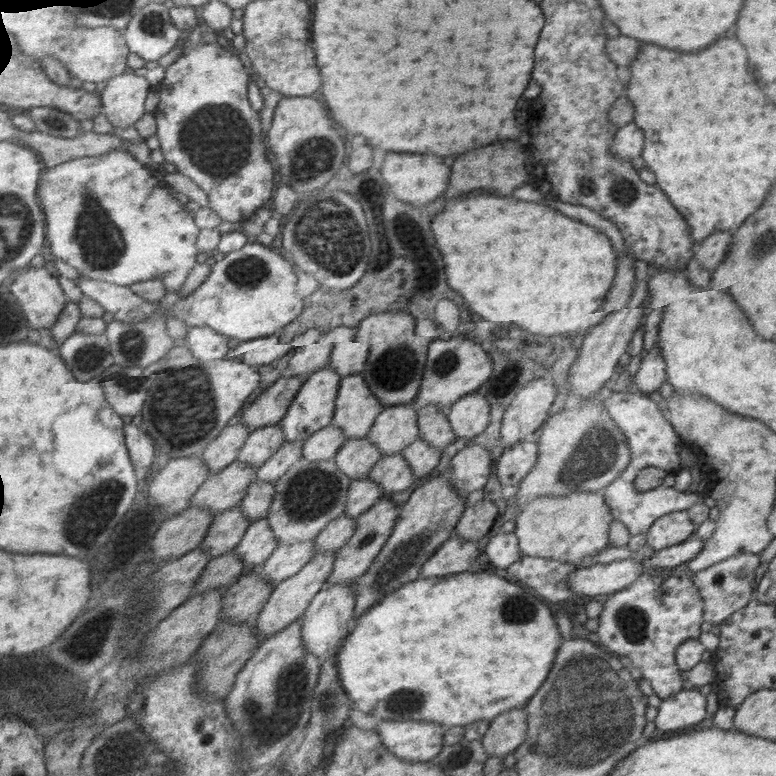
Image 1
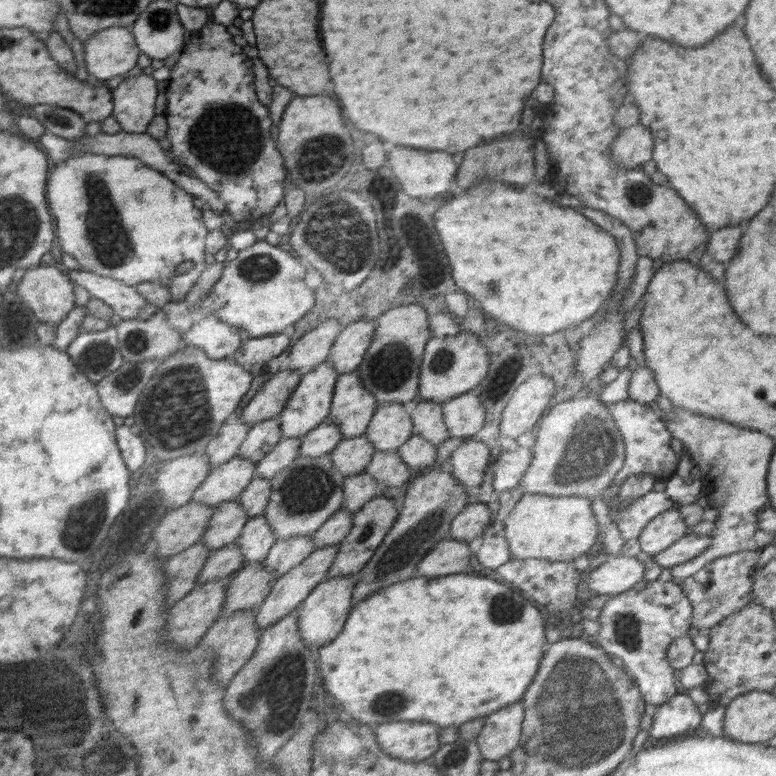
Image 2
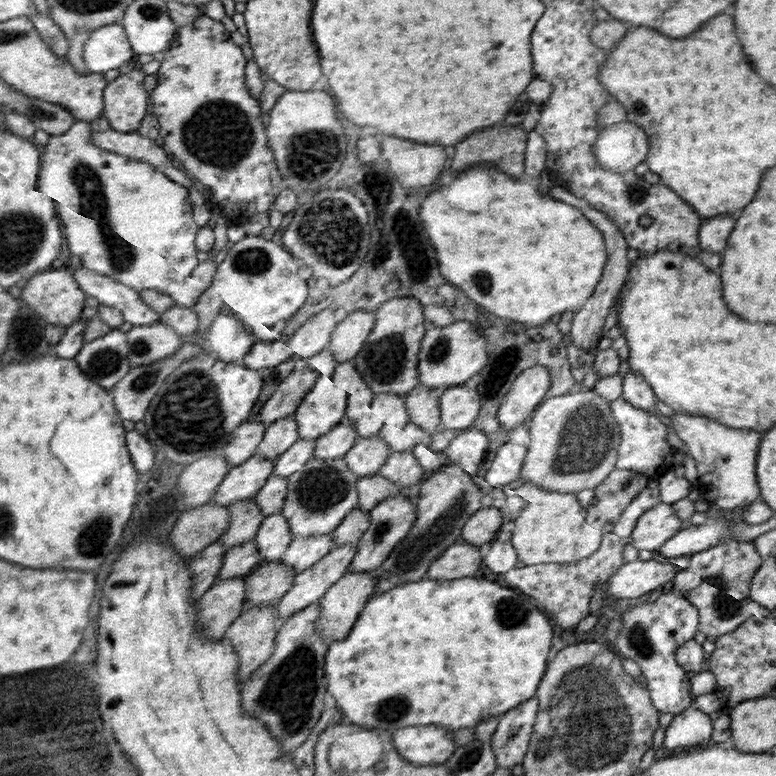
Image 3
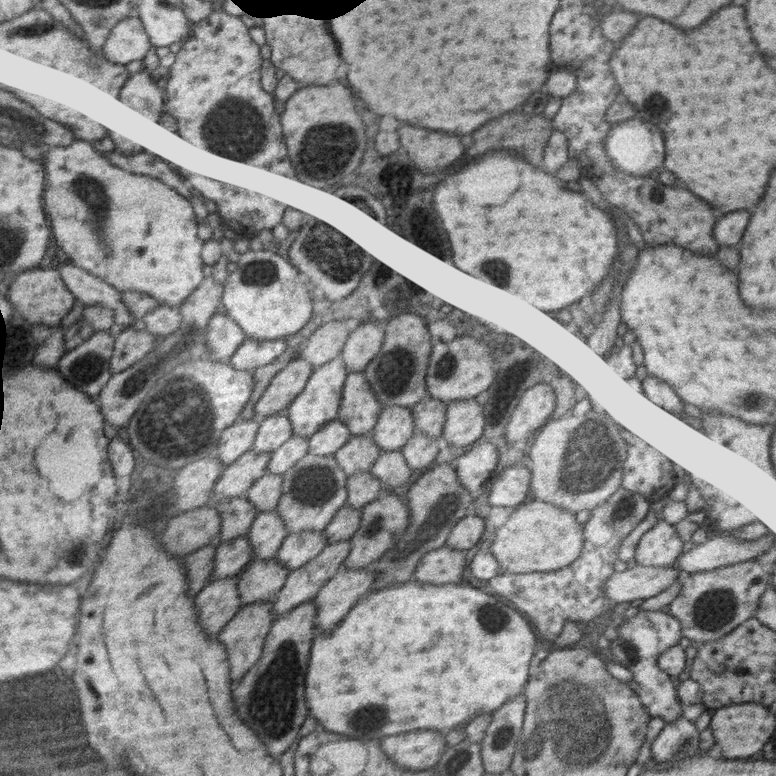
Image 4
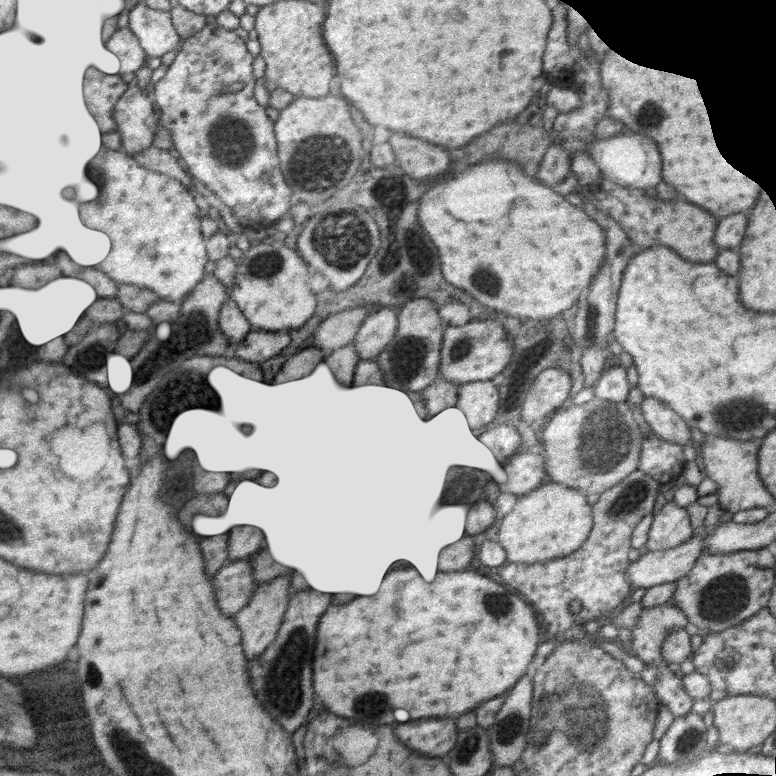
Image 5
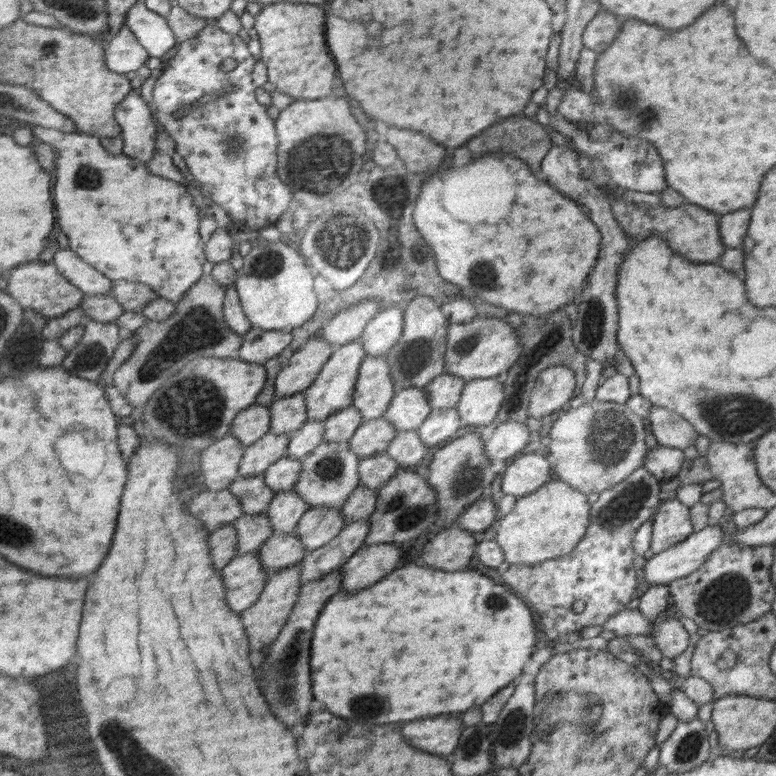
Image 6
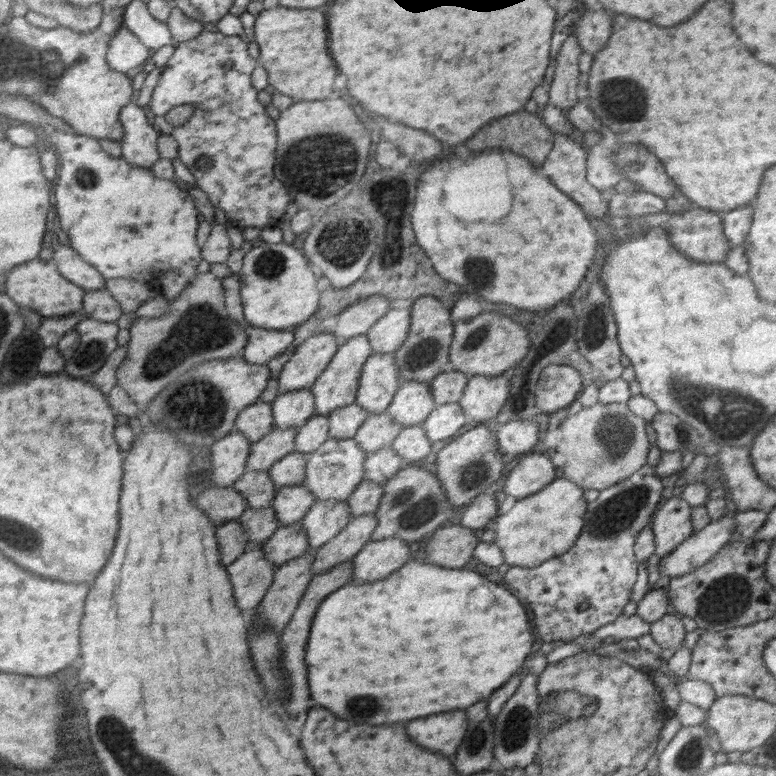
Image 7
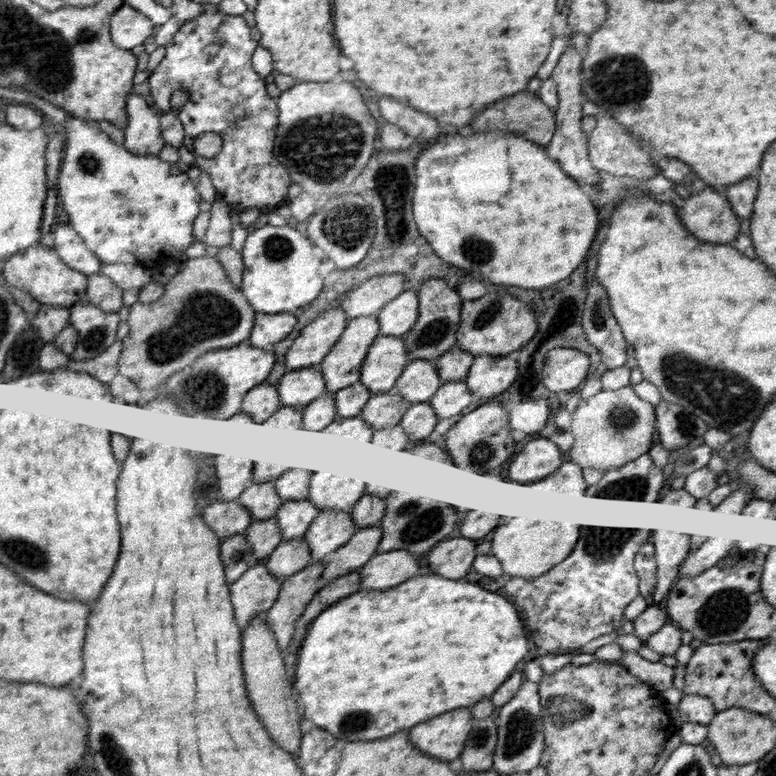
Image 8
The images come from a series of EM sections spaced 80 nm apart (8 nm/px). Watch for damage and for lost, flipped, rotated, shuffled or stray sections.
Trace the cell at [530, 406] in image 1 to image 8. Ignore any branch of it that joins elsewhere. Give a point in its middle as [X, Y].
[565, 369]

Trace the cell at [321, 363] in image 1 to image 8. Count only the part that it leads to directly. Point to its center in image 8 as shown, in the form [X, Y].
[372, 296]

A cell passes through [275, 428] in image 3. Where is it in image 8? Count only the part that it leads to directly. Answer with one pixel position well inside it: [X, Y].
[299, 388]

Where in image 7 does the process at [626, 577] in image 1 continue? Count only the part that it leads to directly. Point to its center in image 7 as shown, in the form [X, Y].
[700, 547]

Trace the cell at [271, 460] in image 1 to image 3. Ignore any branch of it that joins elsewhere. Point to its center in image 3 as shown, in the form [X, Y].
[296, 456]

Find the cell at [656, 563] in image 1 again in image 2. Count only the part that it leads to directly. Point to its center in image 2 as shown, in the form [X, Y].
[690, 547]

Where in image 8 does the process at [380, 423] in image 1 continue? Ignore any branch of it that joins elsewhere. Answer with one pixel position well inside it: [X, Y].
[421, 380]

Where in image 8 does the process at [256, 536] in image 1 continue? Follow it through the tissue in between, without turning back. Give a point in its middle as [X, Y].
[295, 518]

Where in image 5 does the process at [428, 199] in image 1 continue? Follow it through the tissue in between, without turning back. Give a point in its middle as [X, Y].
[421, 161]

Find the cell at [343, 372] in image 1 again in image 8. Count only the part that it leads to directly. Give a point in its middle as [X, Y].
[397, 319]

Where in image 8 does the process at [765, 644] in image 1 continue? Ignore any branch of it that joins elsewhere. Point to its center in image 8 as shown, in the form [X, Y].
[723, 673]

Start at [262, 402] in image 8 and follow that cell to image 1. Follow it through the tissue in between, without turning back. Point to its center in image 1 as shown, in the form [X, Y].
[225, 450]

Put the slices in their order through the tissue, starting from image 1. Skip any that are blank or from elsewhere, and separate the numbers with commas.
1, 2, 3, 4, 5, 6, 7, 8

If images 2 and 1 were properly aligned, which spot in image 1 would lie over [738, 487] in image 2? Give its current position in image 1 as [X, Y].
[747, 485]

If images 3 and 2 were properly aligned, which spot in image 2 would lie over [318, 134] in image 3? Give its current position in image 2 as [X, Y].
[327, 139]

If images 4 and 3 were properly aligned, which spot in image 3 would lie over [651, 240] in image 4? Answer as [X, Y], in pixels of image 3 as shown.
[637, 243]

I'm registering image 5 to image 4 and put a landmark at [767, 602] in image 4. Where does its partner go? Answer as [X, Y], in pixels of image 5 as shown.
[775, 589]

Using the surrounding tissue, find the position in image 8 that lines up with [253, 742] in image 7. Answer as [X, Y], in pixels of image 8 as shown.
[250, 766]

